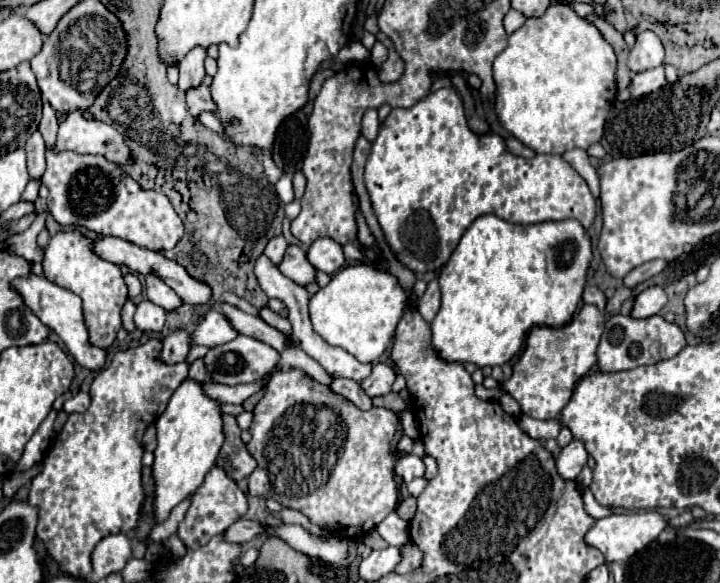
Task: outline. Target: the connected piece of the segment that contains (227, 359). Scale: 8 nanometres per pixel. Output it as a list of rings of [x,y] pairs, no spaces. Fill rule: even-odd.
[[[238,336],[228,344],[216,346],[212,348],[206,356],[204,356],[206,368],[212,374],[214,382],[218,384],[252,384],[258,380],[266,380],[272,376],[272,372],[276,370],[278,362],[280,362],[280,352],[276,352],[272,346],[250,338],[250,336]]]

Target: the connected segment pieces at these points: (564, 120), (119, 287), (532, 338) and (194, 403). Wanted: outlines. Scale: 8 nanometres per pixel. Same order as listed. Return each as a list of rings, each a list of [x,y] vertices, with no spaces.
[[[552,2],[546,8],[544,16],[528,18],[524,22],[524,26],[520,26],[516,32],[512,32],[508,36],[508,46],[494,60],[494,80],[496,80],[496,114],[498,114],[500,122],[502,122],[502,126],[510,134],[514,134],[514,138],[518,138],[526,146],[530,146],[534,152],[544,152],[544,154],[564,154],[564,152],[574,150],[574,148],[588,150],[592,144],[596,144],[602,138],[606,116],[608,116],[608,108],[612,106],[614,96],[616,96],[616,54],[614,54],[614,48],[604,40],[602,32],[590,20],[580,18],[574,12],[574,8],[568,6],[568,4],[556,4],[556,2]]]
[[[62,230],[54,234],[44,248],[44,276],[78,294],[84,302],[84,318],[90,330],[90,342],[102,348],[108,348],[116,340],[116,332],[120,330],[120,310],[128,300],[128,290],[122,278],[122,270],[118,264],[112,264],[94,252],[94,240],[84,236],[78,230]]]
[[[584,304],[574,320],[562,328],[536,326],[526,336],[524,352],[512,368],[512,376],[502,382],[502,390],[510,394],[526,416],[536,420],[552,420],[570,400],[576,382],[596,364],[596,348],[604,330],[604,314]]]
[[[186,378],[172,394],[166,410],[156,420],[158,446],[154,450],[152,474],[156,480],[156,518],[164,522],[170,510],[186,496],[194,494],[202,484],[206,472],[214,466],[224,442],[220,402],[206,396],[198,380]]]

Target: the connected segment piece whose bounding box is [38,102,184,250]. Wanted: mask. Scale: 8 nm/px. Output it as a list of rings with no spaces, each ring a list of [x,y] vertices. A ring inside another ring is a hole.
[[[44,102],[42,120],[38,126],[44,142],[46,142],[46,172],[42,176],[42,182],[50,190],[48,194],[48,210],[60,222],[62,226],[76,226],[86,228],[104,236],[118,236],[122,240],[128,240],[140,248],[148,250],[162,250],[162,248],[174,248],[176,242],[184,234],[184,224],[176,210],[172,208],[172,202],[154,190],[142,190],[130,176],[122,172],[120,166],[108,162],[102,156],[90,156],[90,154],[76,154],[76,152],[52,152],[52,144],[56,144],[56,132],[58,132],[58,118],[56,110]]]

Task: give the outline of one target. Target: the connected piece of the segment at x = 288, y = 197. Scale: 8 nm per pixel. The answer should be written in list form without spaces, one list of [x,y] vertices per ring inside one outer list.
[[[284,174],[284,176],[276,182],[274,188],[276,188],[276,192],[278,192],[278,196],[282,198],[284,204],[288,204],[288,202],[294,200],[294,194],[292,194],[292,176]]]

